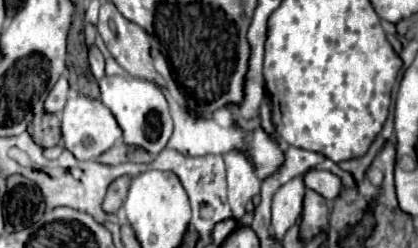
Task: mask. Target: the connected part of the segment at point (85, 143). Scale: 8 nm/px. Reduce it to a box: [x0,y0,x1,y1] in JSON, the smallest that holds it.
[61,95,123,159]

